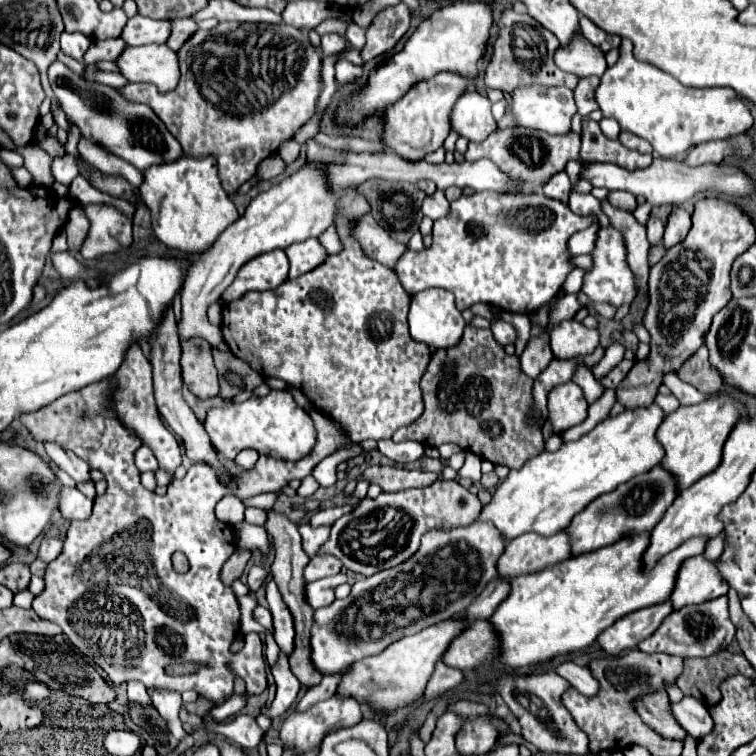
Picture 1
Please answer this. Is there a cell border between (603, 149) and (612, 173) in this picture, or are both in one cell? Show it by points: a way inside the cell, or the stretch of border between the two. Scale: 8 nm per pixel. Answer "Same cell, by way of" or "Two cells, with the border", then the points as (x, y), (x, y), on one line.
Two cells, with the border (588, 164), (594, 162), (612, 163), (632, 171), (647, 168), (654, 159)

